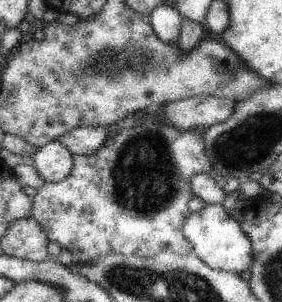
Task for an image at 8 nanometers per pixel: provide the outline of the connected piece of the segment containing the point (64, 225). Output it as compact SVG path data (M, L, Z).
M147 111L147 117L141 113L123 120L121 129L97 151L88 155L73 154L73 169L63 181L38 183L38 192L32 201L33 217L42 225L48 239L67 249L75 263L89 263L95 257L105 257L113 253L121 256L137 255L155 257L158 253L170 250L177 255L191 253L191 243L183 235L183 227L190 215L188 201L193 197L191 179L197 173L209 172L211 161L203 147L203 129L191 129L181 133L173 125L165 125L155 119L155 112Z

